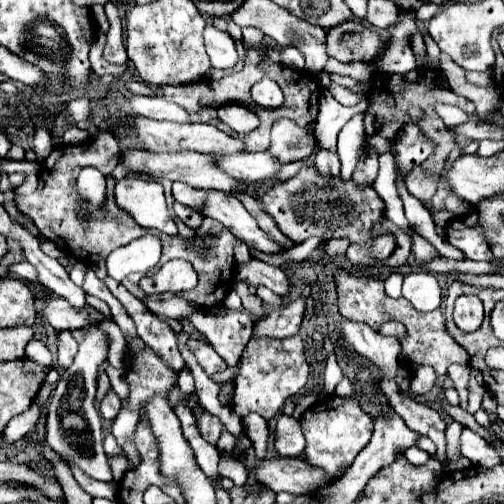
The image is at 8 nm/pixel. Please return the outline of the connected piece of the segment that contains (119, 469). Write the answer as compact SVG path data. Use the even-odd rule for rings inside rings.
M109 457L109 467L113 471L113 479L115 481L121 481L121 477L125 475L125 471L129 469L125 457Z

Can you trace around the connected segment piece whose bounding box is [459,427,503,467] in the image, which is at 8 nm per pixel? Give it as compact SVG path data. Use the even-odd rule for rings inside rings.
M463 427L459 449L463 457L467 457L473 465L479 465L479 467L493 467L493 465L503 463L499 453L483 437L473 433L469 427Z

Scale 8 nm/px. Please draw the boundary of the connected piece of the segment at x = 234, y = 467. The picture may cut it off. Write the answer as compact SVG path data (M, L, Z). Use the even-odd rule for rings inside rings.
M223 455L221 457L221 461L219 461L219 473L223 475L223 477L229 477L229 479L233 479L233 483L237 485L237 487L241 487L241 485L245 485L245 481L247 481L247 469L243 467L243 463L239 461L239 459L233 459L231 455Z

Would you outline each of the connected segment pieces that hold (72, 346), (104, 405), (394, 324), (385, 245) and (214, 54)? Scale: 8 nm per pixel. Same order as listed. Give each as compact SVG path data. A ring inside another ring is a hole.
M69 331L59 333L59 367L67 369L73 363L73 357L77 353L77 341L71 337Z
M109 389L109 391L107 391L107 395L103 397L103 401L99 403L101 417L111 421L111 419L115 419L115 417L117 417L119 409L121 409L121 401L119 401L119 397L115 395L115 391L113 391L113 389Z
M389 321L389 323L385 323L379 331L381 331L383 335L391 335L391 337L395 337L395 339L405 337L405 329L401 327L399 321Z
M381 235L375 239L373 247L371 247L371 253L377 257L377 259L387 259L395 249L395 237L393 235Z
M213 25L205 29L205 47L211 65L217 69L233 69L239 63L239 53L237 45L233 43L233 37L215 29Z

